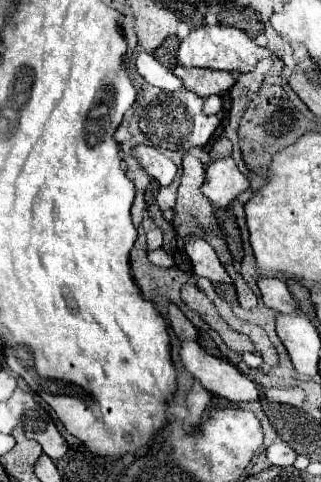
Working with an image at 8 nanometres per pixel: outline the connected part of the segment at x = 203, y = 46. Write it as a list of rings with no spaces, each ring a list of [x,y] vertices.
[[[202,26],[190,32],[182,46],[178,48],[178,60],[182,66],[196,66],[196,68],[212,68],[212,70],[226,70],[226,72],[252,72],[258,60],[266,58],[270,50],[258,46],[254,40],[246,36],[246,32],[232,28],[232,26]]]

